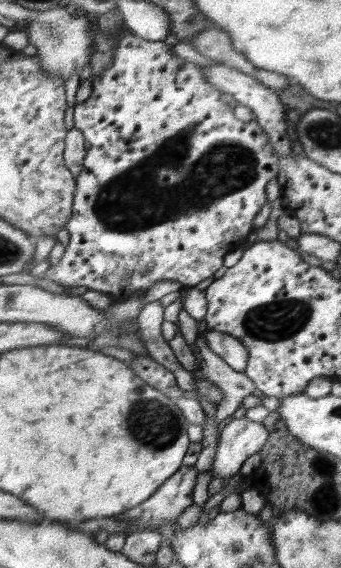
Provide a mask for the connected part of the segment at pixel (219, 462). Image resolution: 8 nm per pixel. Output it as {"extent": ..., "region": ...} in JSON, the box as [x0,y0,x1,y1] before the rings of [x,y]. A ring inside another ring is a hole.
{"extent":[212,416,268,478],"region":[[[246,416],[230,421],[220,433],[218,449],[212,460],[213,477],[228,478],[238,474],[244,461],[258,453],[267,439],[268,429],[262,422],[252,421]]]}

